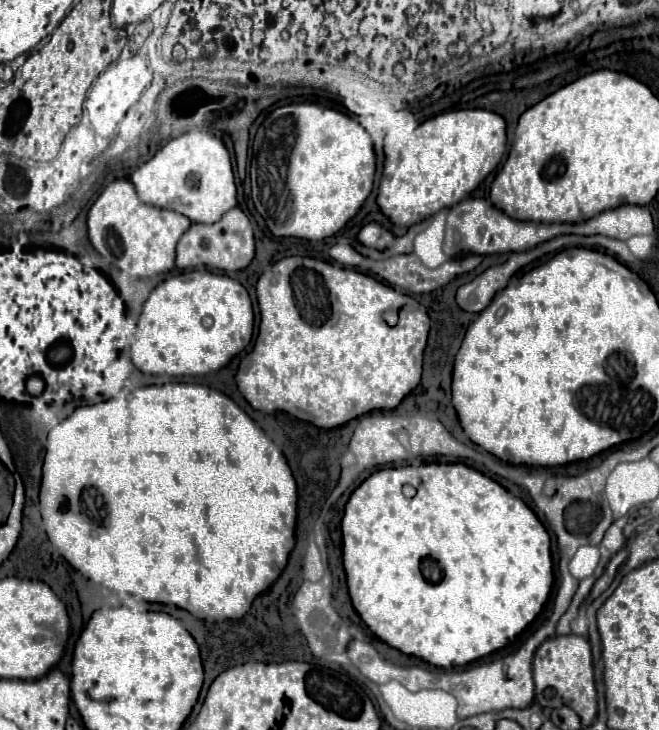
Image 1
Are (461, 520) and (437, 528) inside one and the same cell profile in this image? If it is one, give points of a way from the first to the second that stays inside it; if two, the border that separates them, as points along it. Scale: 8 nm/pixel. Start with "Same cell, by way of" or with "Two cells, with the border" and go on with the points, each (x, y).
Same cell, by way of (446, 522)

